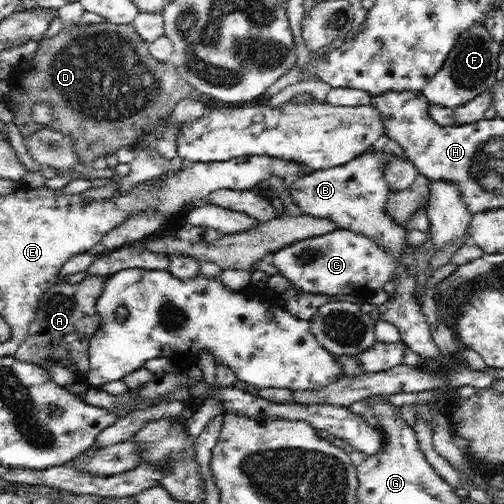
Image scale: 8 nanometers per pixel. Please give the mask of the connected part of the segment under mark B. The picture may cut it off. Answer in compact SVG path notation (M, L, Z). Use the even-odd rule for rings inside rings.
M372 152L349 160L346 164L316 169L308 176L294 178L287 181L288 198L304 214L330 217L334 221L340 221L342 228L374 235L382 245L399 251L407 230L396 226L383 212L386 195L390 192L381 173L384 157L384 152Z

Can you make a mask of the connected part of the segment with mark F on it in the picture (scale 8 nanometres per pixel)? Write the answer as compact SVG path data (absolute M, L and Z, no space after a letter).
M474 28L471 32L462 34L457 46L447 57L443 70L440 70L423 88L423 95L432 105L456 110L466 106L480 94L492 91L498 83L496 72L498 72L500 50L501 46L494 43L490 33L485 29Z

